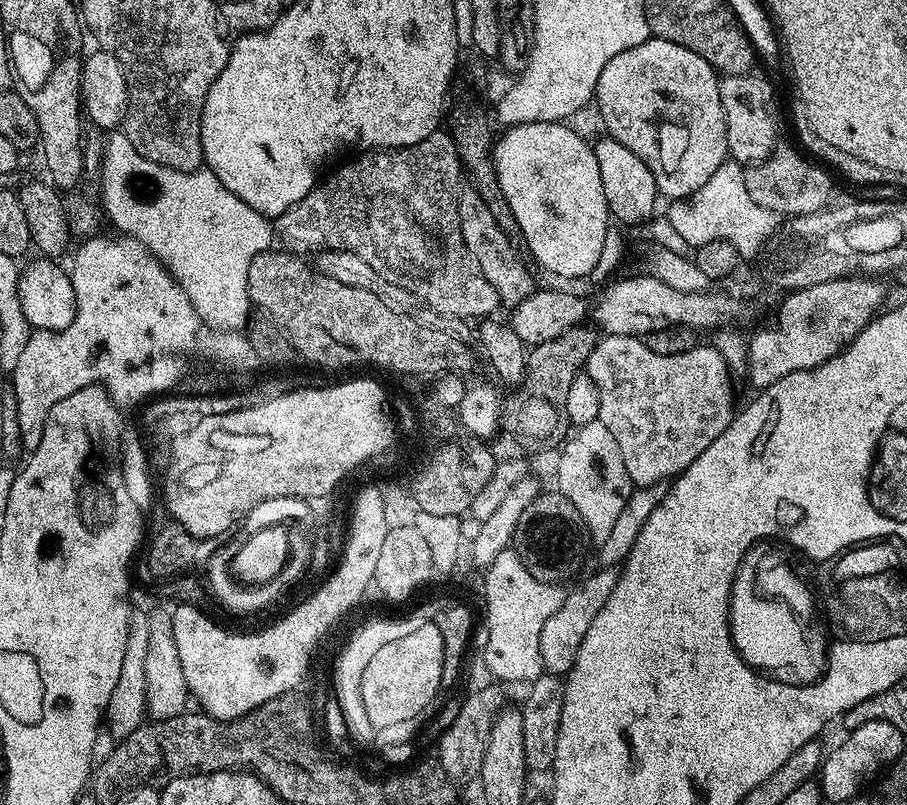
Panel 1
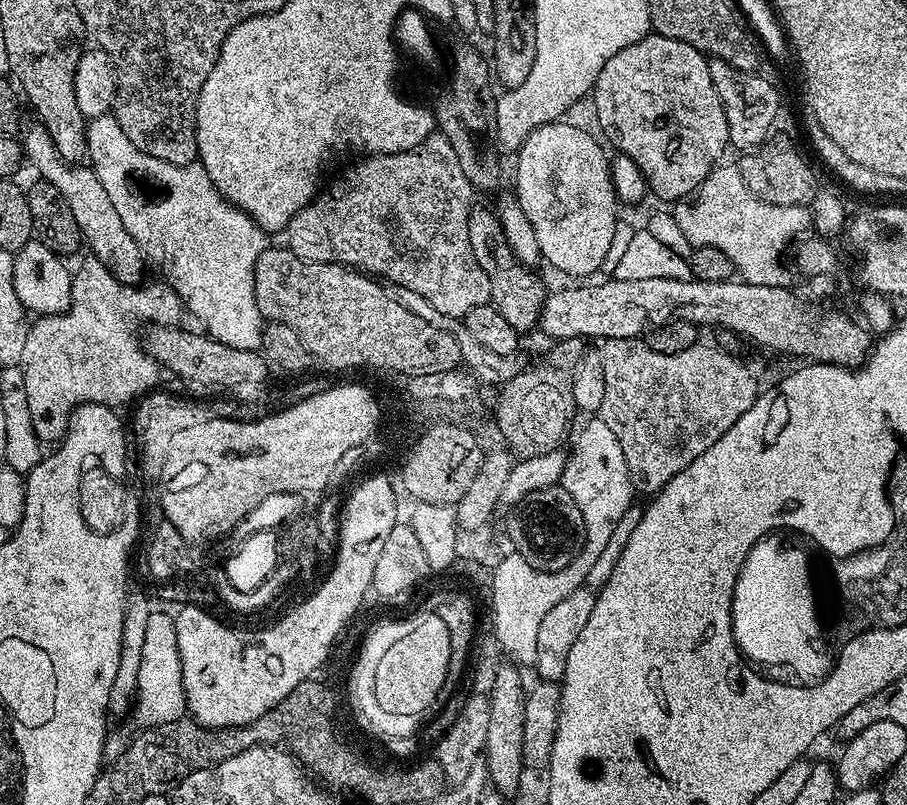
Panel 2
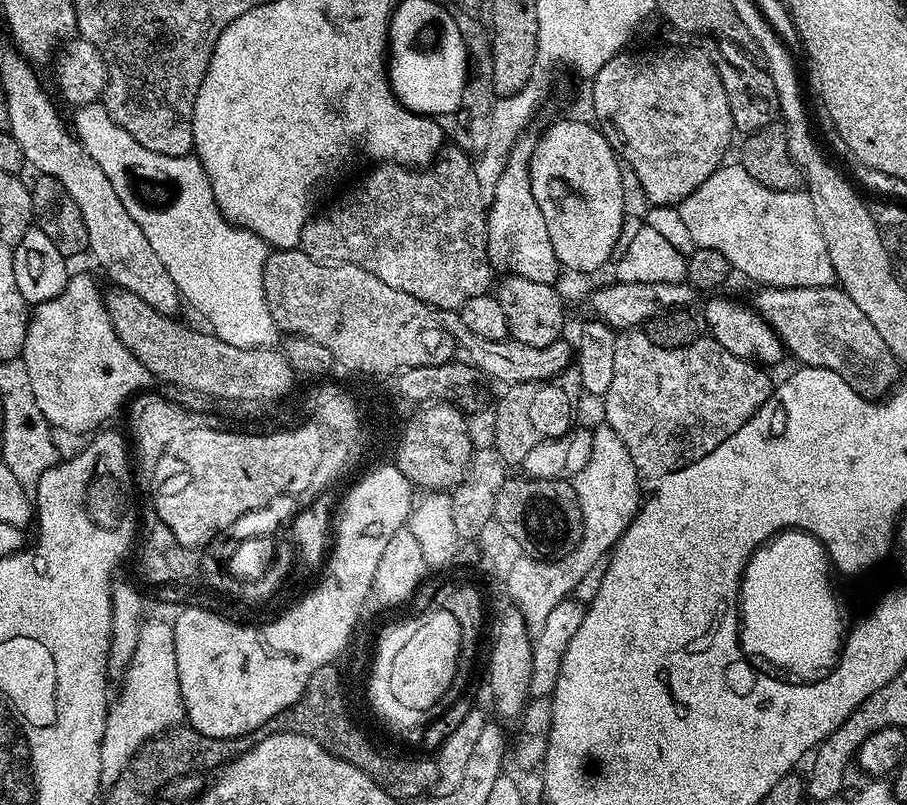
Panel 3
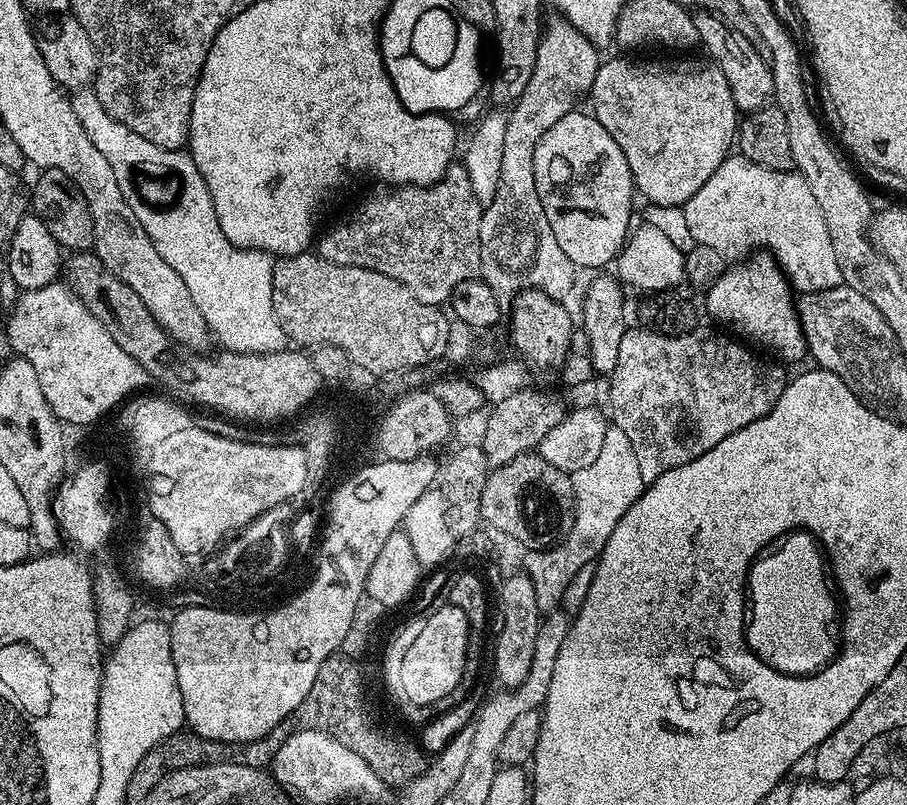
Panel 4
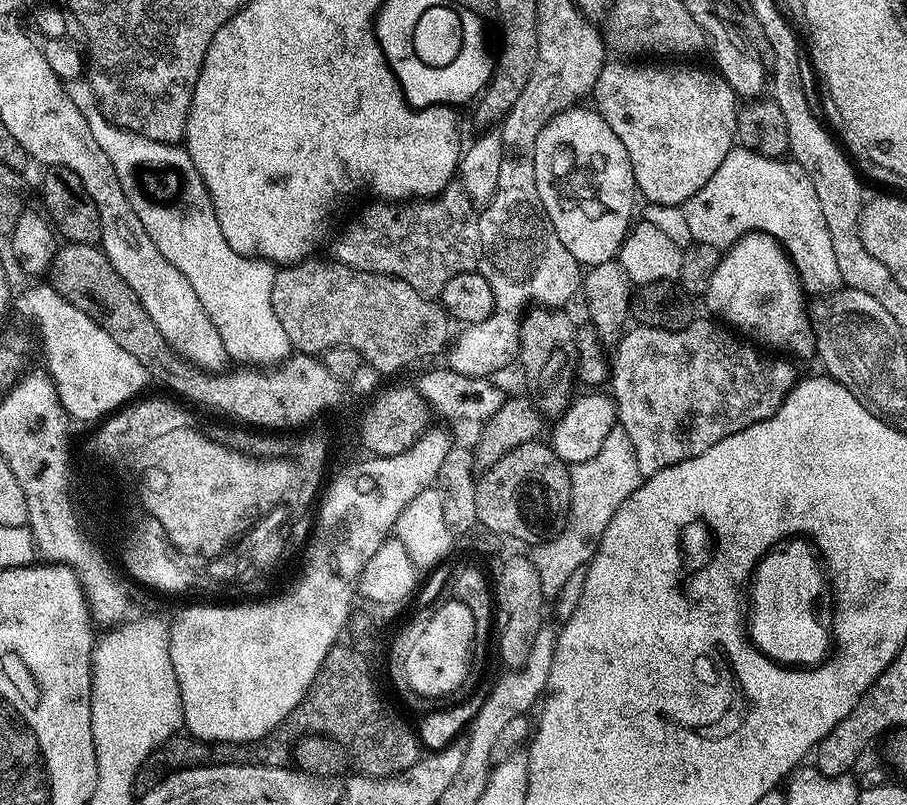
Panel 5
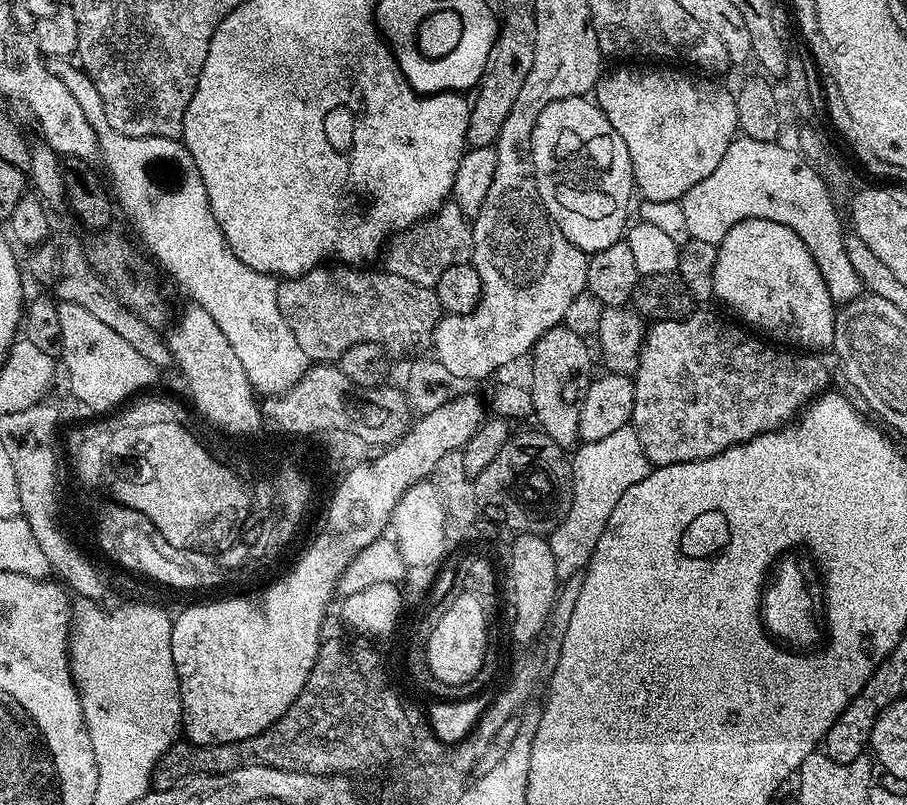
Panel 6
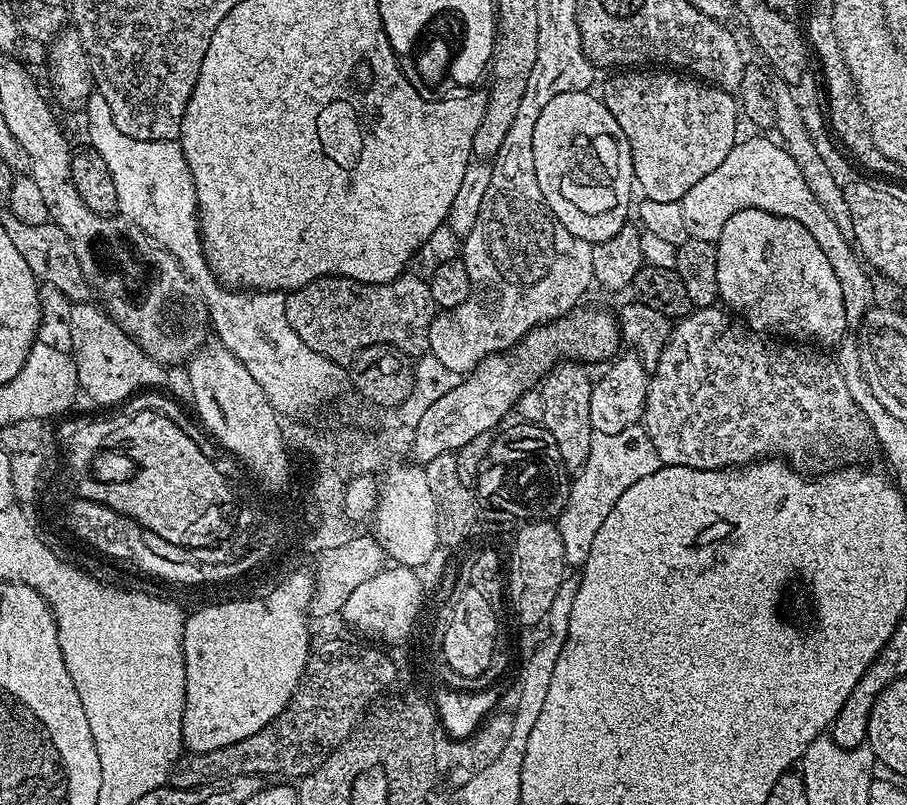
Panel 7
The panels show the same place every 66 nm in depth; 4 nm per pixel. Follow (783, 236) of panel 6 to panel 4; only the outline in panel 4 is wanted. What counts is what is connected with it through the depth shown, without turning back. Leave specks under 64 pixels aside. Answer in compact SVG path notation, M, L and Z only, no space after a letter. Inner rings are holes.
M749 255L733 263L736 264L733 268L731 265L730 270L723 272L718 282L707 288L705 296L708 297L705 298L704 304L718 323L736 328L737 337L745 336L740 338L745 341L753 340L784 360L805 359L808 356L808 344L804 341L804 332L800 329L794 289L779 263L771 255L756 255Z

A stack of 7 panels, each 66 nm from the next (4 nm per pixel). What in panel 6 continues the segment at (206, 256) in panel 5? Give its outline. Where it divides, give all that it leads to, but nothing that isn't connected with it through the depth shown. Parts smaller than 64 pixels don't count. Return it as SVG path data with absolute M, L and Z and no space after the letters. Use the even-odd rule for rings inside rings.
M73 66L62 72L62 78L66 82L66 90L70 90L74 98L78 98L78 106L82 106L82 114L86 114L86 122L90 122L94 130L98 152L102 160L104 156L104 164L112 175L116 196L120 199L121 206L128 211L141 242L156 255L157 262L192 295L191 303L204 308L206 314L210 314L214 322L218 322L218 330L226 334L226 342L230 342L238 362L242 362L242 370L246 370L246 378L250 378L257 393L271 398L290 390L308 371L310 361L306 350L302 350L294 334L290 334L290 326L286 326L282 310L278 310L277 277L250 270L228 249L228 243L225 242L222 230L210 210L202 174L198 174L198 166L194 166L194 158L188 149L180 140L134 138L118 134L104 121L102 98L88 75L79 67Z

